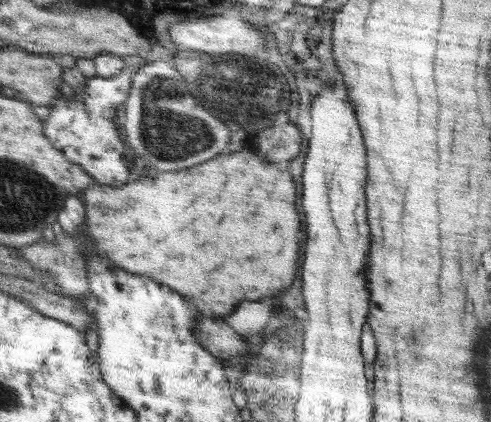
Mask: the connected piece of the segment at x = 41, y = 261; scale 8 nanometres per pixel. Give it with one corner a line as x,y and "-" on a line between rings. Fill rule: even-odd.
60,236
56,244
50,244
46,240
40,240
38,244
32,244
30,248
20,247
18,252
24,254
36,268
46,270
56,282
60,284
60,292
64,296
84,296
88,294
88,280
82,260
80,242
70,236

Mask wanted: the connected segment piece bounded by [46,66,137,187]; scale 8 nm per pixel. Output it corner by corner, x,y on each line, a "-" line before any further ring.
126,66
112,78
94,76
87,80
83,92
76,93
76,98
66,100
61,96
50,107
50,118
46,120
46,124
50,124
50,140
54,140
58,150
66,152
70,160
78,160
82,168
88,168
97,184
120,187
128,182
128,168
126,162
122,162
124,144
112,124
110,106
118,106
129,98
136,72

